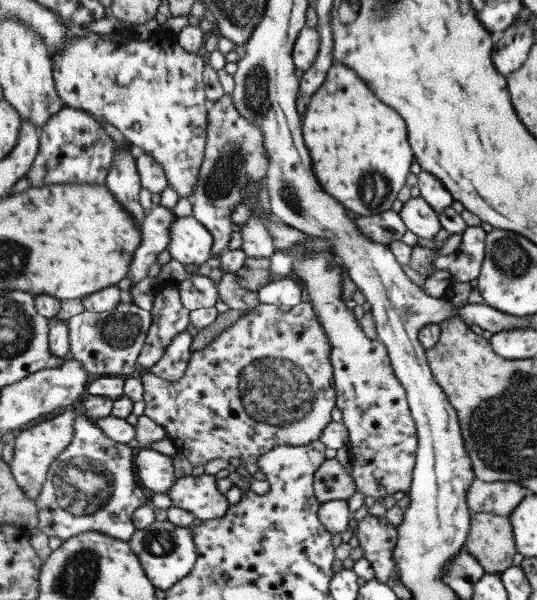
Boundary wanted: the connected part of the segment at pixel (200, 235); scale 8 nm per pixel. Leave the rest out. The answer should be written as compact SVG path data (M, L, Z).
M191 215L179 217L174 221L168 250L171 257L181 264L199 266L211 258L213 244L213 233L197 217Z

